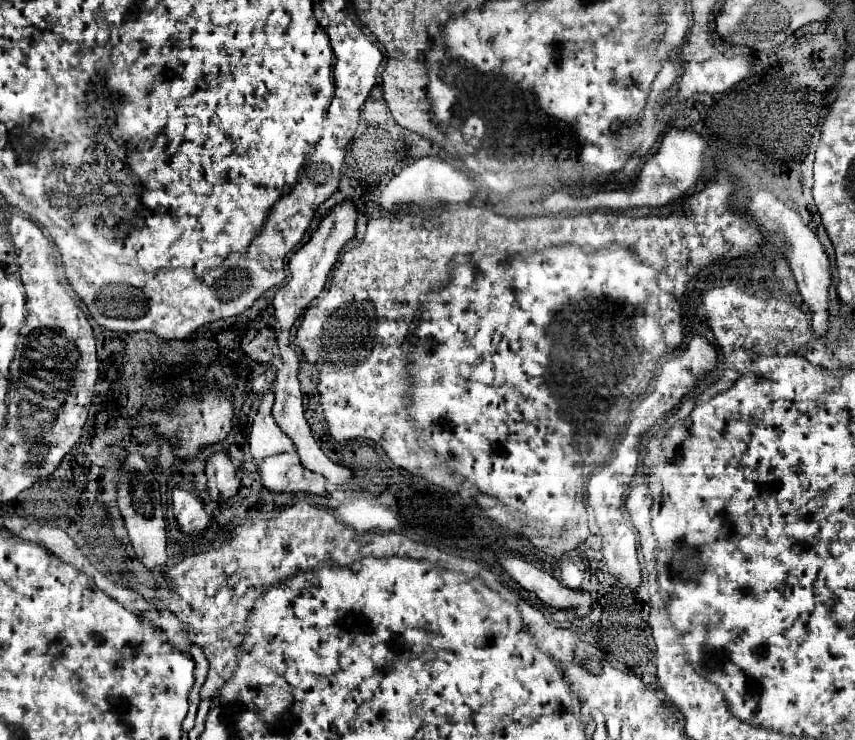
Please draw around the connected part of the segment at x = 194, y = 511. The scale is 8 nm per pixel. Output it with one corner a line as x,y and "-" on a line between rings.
187,488
173,490
173,514
183,534
201,534
209,526
209,516
203,502

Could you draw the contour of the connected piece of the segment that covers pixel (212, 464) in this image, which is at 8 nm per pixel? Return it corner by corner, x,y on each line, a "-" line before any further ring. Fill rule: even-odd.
215,452
207,460
205,476
207,476
207,490
213,502
225,502
233,498
241,486
241,480
237,478
233,464
225,452

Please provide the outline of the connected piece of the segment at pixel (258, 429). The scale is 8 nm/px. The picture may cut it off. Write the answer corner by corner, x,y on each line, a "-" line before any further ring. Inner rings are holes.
269,392
263,396
259,412
251,426
249,446
251,446
251,456
255,460
263,460
273,454
295,450
295,444
291,442
291,438
275,424
271,408
273,408
273,394

